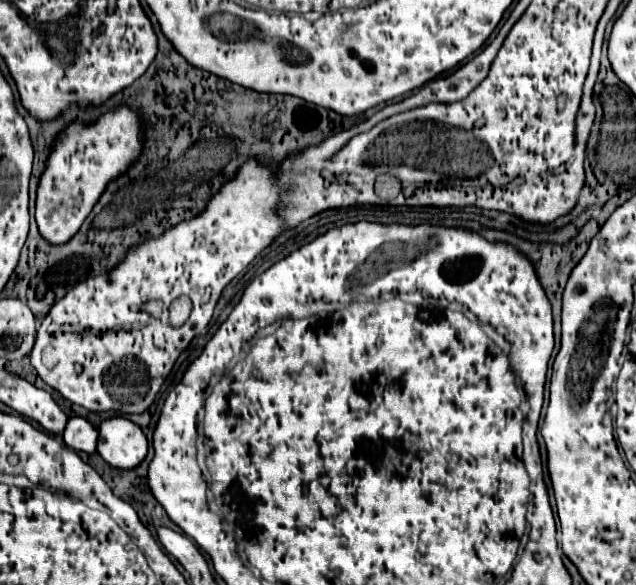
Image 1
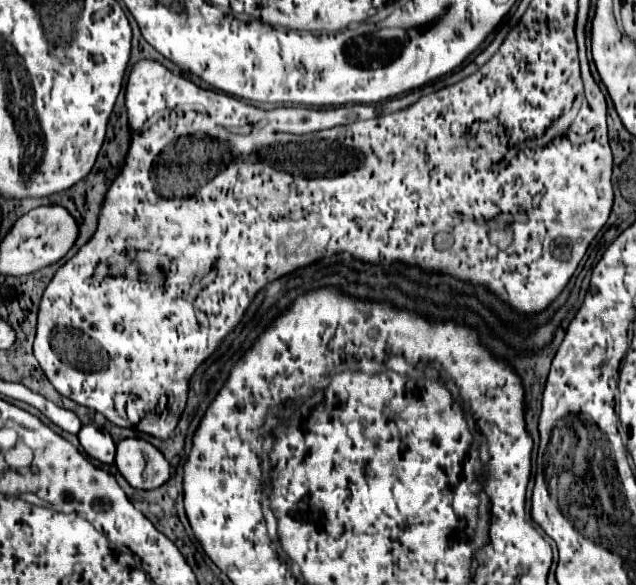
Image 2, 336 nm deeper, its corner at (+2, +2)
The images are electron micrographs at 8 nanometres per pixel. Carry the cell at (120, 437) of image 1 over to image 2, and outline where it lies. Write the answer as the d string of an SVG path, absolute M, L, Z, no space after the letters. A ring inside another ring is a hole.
M124 439L116 449L116 467L124 479L142 491L162 487L170 479L170 463L144 439Z

